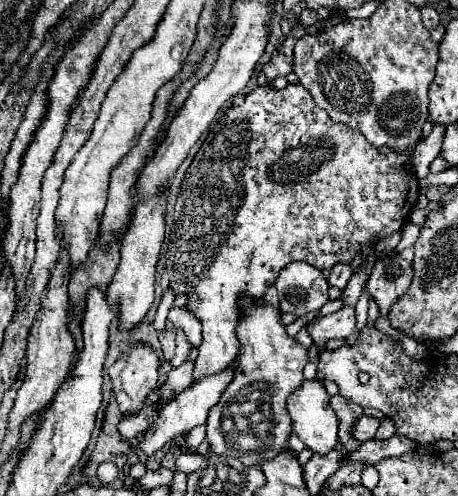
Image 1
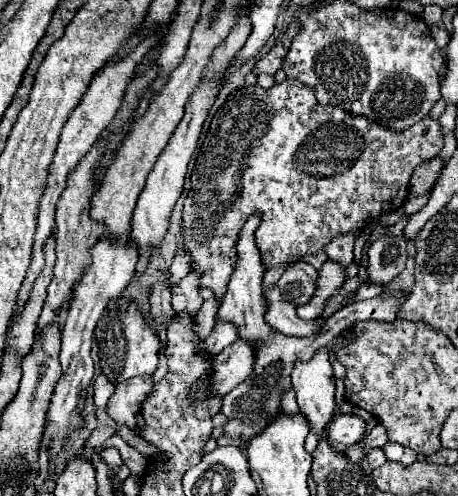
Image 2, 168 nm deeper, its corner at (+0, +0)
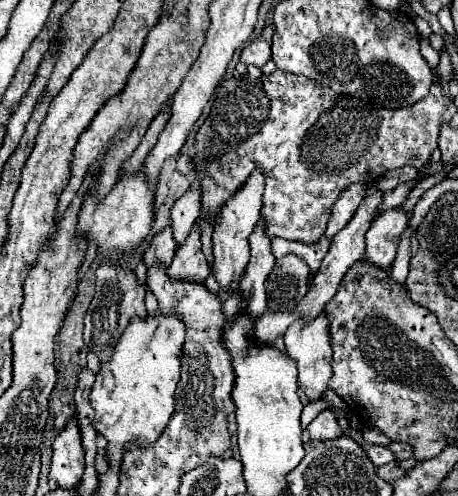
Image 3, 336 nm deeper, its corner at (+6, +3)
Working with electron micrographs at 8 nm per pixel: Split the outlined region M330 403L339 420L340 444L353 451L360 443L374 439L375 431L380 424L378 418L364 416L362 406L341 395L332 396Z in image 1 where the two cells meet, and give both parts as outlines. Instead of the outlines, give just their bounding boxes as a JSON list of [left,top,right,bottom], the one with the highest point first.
[[331,395,363,451],[351,416,380,443]]

